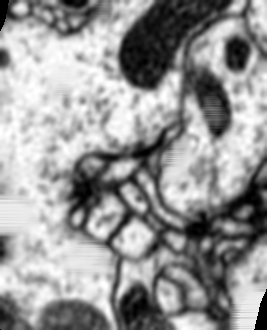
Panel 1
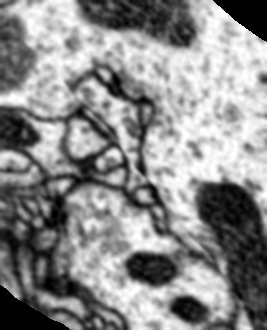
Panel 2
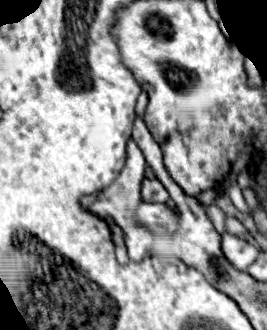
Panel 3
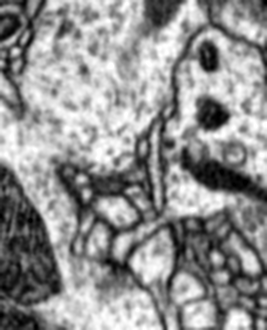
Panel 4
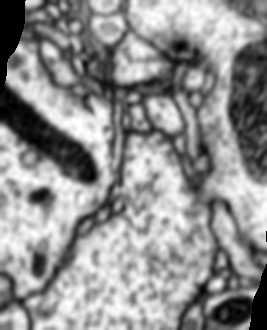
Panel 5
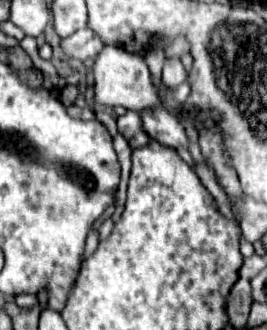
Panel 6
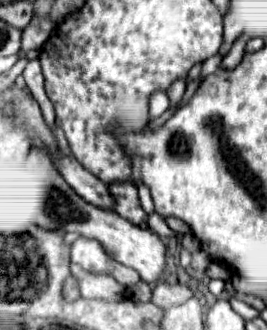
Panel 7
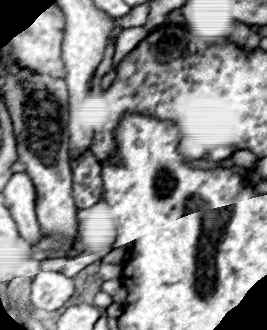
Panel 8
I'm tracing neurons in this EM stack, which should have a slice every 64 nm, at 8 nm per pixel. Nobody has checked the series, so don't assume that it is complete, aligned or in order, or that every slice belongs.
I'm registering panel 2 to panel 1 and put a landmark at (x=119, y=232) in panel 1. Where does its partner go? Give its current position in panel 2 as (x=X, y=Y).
(x=88, y=129)

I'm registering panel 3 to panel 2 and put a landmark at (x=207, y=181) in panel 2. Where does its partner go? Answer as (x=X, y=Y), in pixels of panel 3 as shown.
(x=77, y=107)

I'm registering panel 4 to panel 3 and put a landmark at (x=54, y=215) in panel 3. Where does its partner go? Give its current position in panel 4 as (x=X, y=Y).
(x=37, y=168)

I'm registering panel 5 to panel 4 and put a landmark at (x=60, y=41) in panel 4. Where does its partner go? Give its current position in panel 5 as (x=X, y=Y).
(x=173, y=286)

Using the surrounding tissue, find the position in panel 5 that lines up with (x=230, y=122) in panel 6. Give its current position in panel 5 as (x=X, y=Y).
(x=233, y=147)

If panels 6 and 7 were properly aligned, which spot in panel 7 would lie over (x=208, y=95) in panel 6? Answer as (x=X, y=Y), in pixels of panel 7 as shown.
(x=52, y=232)

